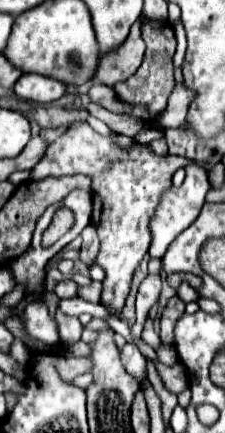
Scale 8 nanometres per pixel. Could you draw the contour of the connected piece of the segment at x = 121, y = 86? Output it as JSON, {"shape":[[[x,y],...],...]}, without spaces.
{"shape":[[[142,17],[142,39],[146,41],[146,53],[144,53],[144,61],[142,61],[140,69],[128,81],[114,85],[114,91],[118,93],[118,97],[122,101],[126,101],[130,105],[142,103],[150,109],[152,115],[158,117],[168,103],[168,95],[174,89],[172,55],[176,51],[176,37],[174,37],[174,29],[168,21],[150,21],[150,19]]]}

